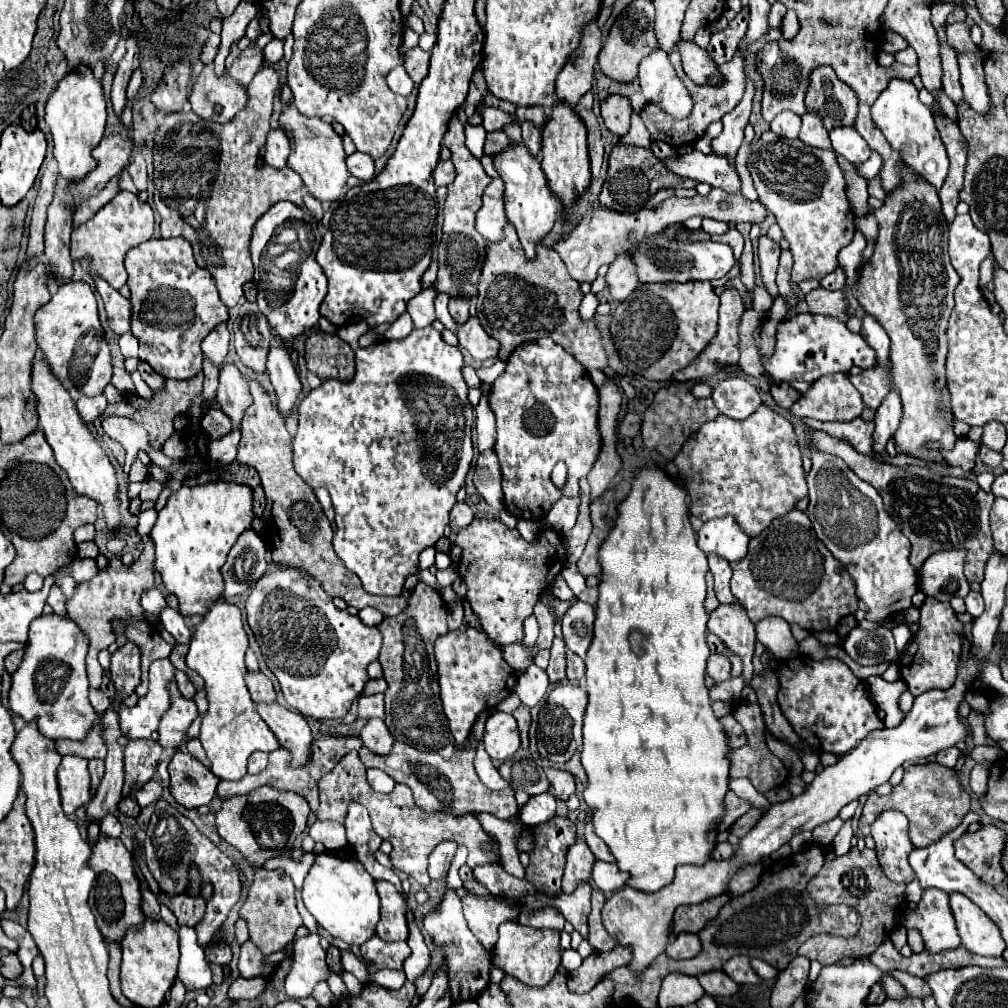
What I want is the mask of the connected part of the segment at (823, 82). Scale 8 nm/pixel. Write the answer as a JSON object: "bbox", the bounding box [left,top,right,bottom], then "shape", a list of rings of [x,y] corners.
{"bbox":[805,66,857,130],"shape":[[[819,66],[811,72],[805,108],[807,112],[817,114],[827,130],[853,126],[857,114],[857,94],[837,78],[831,66]]]}

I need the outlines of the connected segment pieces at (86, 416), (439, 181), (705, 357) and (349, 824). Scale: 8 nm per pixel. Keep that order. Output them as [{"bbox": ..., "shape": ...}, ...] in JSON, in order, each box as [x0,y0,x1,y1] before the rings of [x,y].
[{"bbox":[77,394,107,424],"shape":[[[101,394],[101,396],[97,396],[97,398],[87,398],[87,396],[79,396],[79,400],[77,400],[77,410],[79,410],[79,414],[81,414],[81,418],[87,422],[87,424],[91,424],[91,422],[95,422],[103,412],[105,412],[105,406],[107,406],[107,400],[105,400],[105,396]]]},{"bbox":[433,160,455,186],"shape":[[[445,160],[445,162],[439,162],[435,172],[433,172],[433,180],[435,180],[435,186],[449,186],[455,178],[455,170],[453,170],[453,162],[451,160]]]},{"bbox":[675,290,745,382],"shape":[[[725,290],[721,294],[718,333],[715,340],[697,357],[697,362],[675,374],[675,382],[699,380],[719,374],[725,366],[739,362],[739,320],[745,308],[737,290]]]},{"bbox":[345,802,401,890],"shape":[[[359,802],[349,804],[349,812],[345,818],[345,828],[347,828],[347,840],[353,846],[359,862],[365,866],[365,870],[375,878],[375,880],[387,880],[395,884],[401,890],[401,880],[393,870],[377,864],[373,858],[373,850],[379,848],[383,842],[371,828],[371,820],[367,814],[367,808]]]}]

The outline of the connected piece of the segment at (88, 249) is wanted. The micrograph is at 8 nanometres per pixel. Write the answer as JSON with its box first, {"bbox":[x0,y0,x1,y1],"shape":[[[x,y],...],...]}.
{"bbox":[69,192,153,288],"shape":[[[119,192],[109,204],[105,204],[93,218],[83,222],[81,226],[73,228],[71,242],[69,242],[70,255],[73,261],[89,258],[89,270],[95,278],[107,280],[113,288],[121,288],[127,282],[127,272],[123,266],[123,258],[127,250],[145,242],[153,236],[153,210],[147,202],[141,202],[131,192]]]}

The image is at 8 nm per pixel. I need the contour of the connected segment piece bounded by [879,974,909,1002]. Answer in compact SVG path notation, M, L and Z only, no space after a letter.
M885 974L879 984L883 986L883 990L885 990L885 994L887 994L889 1000L899 1000L901 1002L901 1000L909 998L907 992L905 992L905 988L903 988L903 984L899 980L895 980L891 974Z

